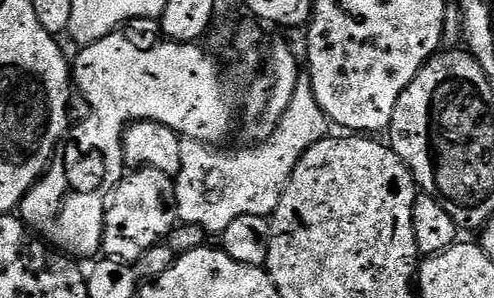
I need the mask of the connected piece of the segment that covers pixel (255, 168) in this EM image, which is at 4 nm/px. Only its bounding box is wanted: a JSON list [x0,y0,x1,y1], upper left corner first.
[175,71,329,236]

